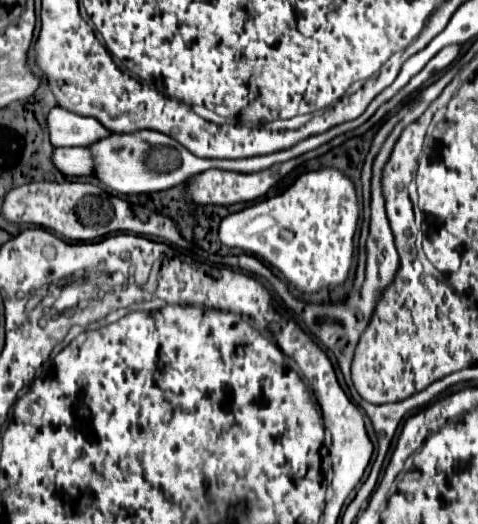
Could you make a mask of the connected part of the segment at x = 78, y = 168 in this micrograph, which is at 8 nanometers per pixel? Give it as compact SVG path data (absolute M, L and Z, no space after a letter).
M55 148L51 160L65 176L89 176L93 172L93 160L87 148Z

